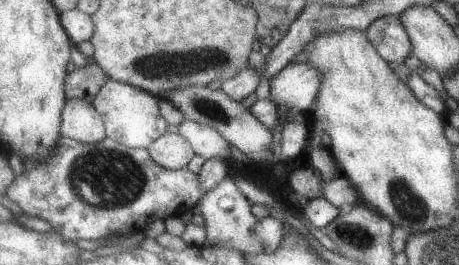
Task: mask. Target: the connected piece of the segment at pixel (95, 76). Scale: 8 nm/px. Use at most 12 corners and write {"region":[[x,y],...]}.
{"region":[[98,62],[69,73],[69,100],[95,104],[111,76]]}

